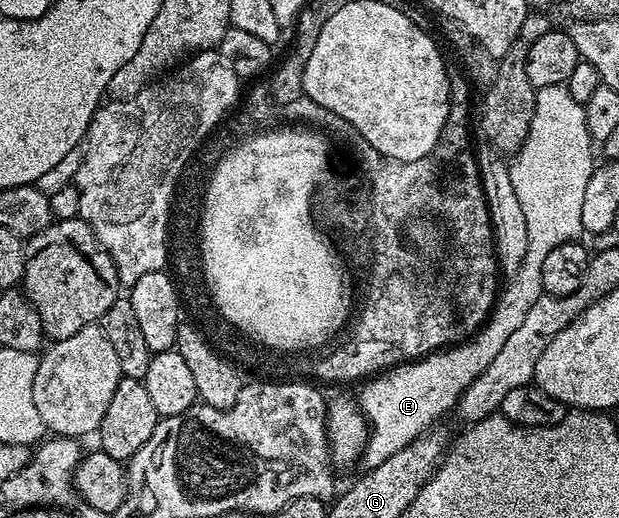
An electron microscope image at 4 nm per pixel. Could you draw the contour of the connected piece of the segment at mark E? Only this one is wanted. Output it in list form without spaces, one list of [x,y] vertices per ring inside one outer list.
[[[569,84],[537,90],[536,111],[532,115],[528,135],[509,162],[512,187],[516,187],[520,208],[524,210],[524,224],[528,226],[528,251],[524,255],[524,263],[520,271],[507,280],[510,282],[506,290],[497,294],[494,308],[489,310],[477,333],[418,360],[395,365],[370,377],[362,385],[362,394],[357,394],[356,400],[366,417],[366,424],[370,426],[370,437],[360,458],[363,470],[380,467],[380,463],[396,455],[396,451],[404,451],[408,443],[441,422],[438,420],[457,406],[463,391],[486,370],[492,359],[496,359],[512,331],[524,323],[532,303],[544,295],[541,268],[548,253],[554,247],[577,242],[583,236],[580,211],[588,179],[596,168],[594,149],[596,153],[596,145],[588,129],[585,104],[572,99]]]

